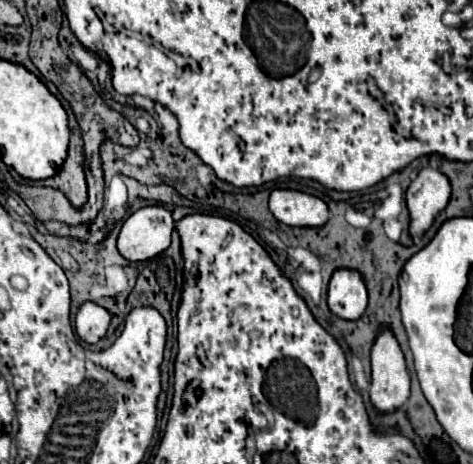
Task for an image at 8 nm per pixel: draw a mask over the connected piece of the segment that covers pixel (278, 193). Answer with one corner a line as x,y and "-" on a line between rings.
274,189
270,211
280,223
290,227
316,229
328,221
328,207
322,199
292,189

